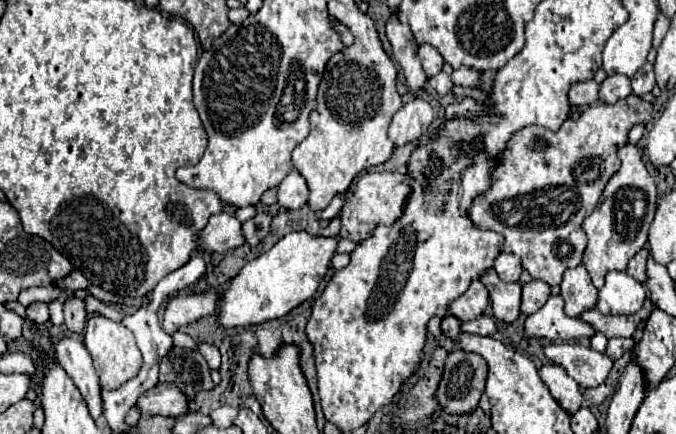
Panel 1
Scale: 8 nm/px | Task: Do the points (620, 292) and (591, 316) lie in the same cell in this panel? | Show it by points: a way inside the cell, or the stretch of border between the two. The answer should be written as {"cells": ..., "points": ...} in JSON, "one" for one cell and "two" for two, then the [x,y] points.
{"cells":"two","points":[[595,308],[601,314],[606,315],[636,314],[638,311],[641,311],[648,295]]}

